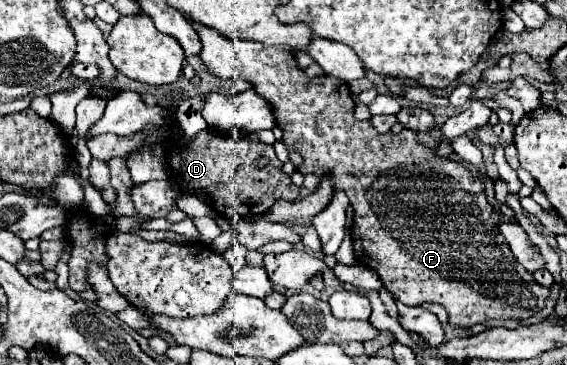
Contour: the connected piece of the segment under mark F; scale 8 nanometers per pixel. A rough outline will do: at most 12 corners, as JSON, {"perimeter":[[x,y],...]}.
{"perimeter":[[199,26],[205,66],[275,108],[297,170],[333,174],[353,248],[405,306],[521,320],[549,288],[481,176],[355,120],[291,50]]}

